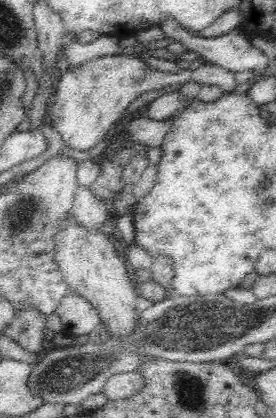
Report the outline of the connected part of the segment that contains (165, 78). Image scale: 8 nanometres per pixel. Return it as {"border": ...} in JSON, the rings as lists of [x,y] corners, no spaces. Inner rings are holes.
{"border":[[[113,55],[92,59],[78,68],[65,68],[56,82],[55,92],[47,111],[48,120],[62,137],[64,148],[74,151],[90,151],[106,136],[114,122],[117,122],[132,100],[148,90],[158,90],[165,86],[193,82],[203,85],[216,85],[230,93],[236,86],[235,72],[218,64],[206,62],[202,67],[190,69],[182,66],[176,73],[162,72],[148,67],[143,58],[134,55]]]}

